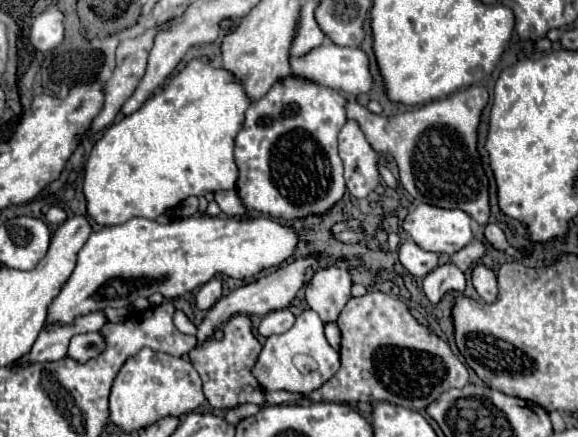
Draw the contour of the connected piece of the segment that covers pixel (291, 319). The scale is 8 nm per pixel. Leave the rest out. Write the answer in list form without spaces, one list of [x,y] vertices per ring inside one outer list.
[[[291,309],[273,311],[273,313],[269,313],[269,315],[263,317],[263,321],[259,325],[259,333],[263,337],[277,335],[277,333],[285,333],[293,323],[295,323],[295,315],[291,313]]]

